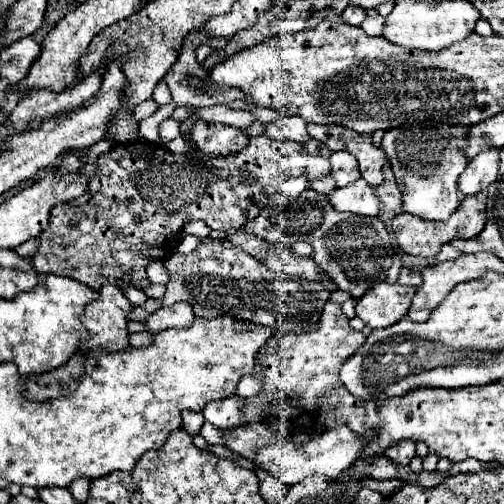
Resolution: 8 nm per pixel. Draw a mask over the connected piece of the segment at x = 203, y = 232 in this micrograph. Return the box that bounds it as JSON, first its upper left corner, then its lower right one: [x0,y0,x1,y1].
[182,221,210,237]

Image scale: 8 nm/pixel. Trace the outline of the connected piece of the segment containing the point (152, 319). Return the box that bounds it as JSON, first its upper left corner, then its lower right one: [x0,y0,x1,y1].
[144,303,192,333]

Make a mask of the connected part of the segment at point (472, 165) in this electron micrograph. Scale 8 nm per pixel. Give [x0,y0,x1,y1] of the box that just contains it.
[458,149,500,195]

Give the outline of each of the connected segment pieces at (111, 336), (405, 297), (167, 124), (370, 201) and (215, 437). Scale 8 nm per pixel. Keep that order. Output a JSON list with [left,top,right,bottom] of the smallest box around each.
[[80,285,132,351],[356,283,414,329],[160,117,180,141],[330,179,378,215],[200,423,224,445]]

